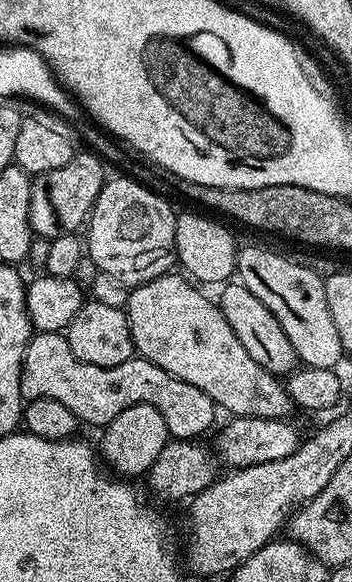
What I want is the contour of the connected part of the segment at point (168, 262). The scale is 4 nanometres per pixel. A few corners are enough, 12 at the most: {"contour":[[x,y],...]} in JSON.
{"contour":[[131,176],[104,181],[89,262],[126,288],[177,262],[176,211]]}

